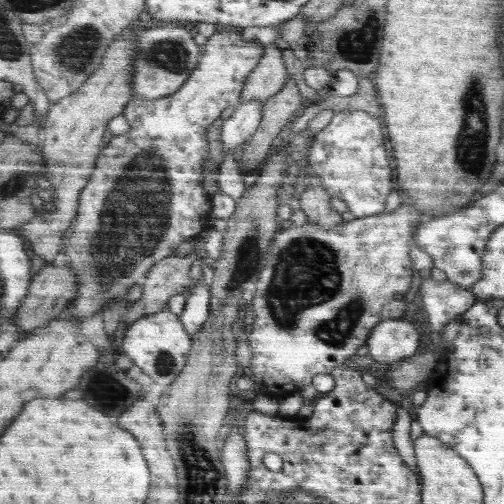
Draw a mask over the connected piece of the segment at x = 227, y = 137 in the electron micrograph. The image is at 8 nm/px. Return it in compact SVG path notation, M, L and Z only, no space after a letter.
M262 101L239 102L235 108L236 113L226 120L223 130L226 156L234 153L238 147L243 148L248 139L259 130L260 120L263 118Z

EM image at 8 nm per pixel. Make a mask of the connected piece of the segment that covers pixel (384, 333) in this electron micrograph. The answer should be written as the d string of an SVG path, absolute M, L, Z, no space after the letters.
M386 320L371 331L366 346L375 362L392 364L420 350L420 333L408 320Z

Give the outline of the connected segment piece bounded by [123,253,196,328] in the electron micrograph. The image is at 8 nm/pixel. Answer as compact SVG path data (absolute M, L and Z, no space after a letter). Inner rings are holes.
M193 253L183 258L172 256L156 264L143 282L142 299L131 309L127 308L123 317L127 328L146 316L169 309L168 302L172 296L192 289L195 282L191 273L195 260L196 255Z

